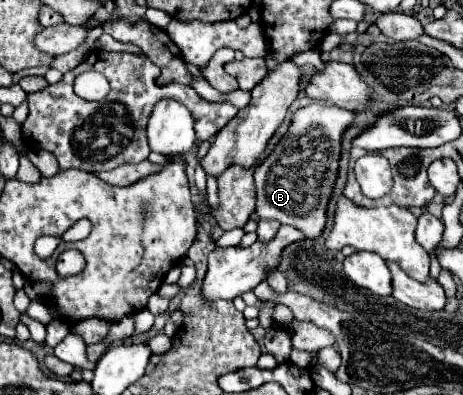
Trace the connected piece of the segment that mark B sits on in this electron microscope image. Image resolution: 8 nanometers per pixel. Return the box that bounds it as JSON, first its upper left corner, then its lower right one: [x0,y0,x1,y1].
[256,102,354,238]

